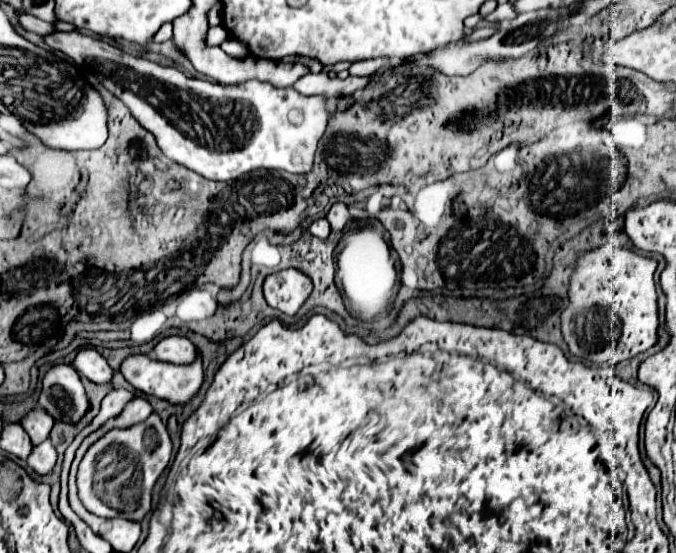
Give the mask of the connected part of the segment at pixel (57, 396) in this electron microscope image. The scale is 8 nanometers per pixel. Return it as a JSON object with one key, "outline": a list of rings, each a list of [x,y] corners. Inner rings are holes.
{"outline":[[[66,364],[54,366],[44,376],[38,404],[54,420],[68,424],[78,424],[90,410],[90,400],[78,372]]]}

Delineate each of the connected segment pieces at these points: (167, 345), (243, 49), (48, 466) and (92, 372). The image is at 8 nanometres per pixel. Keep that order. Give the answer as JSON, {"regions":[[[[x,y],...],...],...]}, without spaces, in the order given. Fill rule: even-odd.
{"regions":[[[[170,336],[164,338],[152,352],[152,356],[160,362],[172,362],[172,364],[192,364],[198,358],[196,346],[182,336]]],[[[236,38],[226,40],[226,42],[222,44],[222,50],[224,50],[228,56],[234,56],[234,58],[246,58],[246,56],[250,56],[248,46],[246,46],[244,42],[236,40]]],[[[48,440],[48,442],[44,442],[44,446],[34,446],[34,450],[28,458],[28,466],[32,466],[40,476],[46,476],[54,470],[56,458],[58,458],[58,452],[52,446],[52,442]]],[[[88,348],[88,350],[80,350],[74,366],[80,374],[84,374],[88,380],[96,382],[96,384],[110,384],[114,370],[108,366],[108,362],[98,354],[98,350]]]]}

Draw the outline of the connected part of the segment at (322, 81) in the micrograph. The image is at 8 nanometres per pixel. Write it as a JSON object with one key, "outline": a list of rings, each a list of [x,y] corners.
{"outline":[[[308,72],[300,80],[292,84],[292,88],[302,94],[302,96],[328,96],[328,98],[338,98],[346,94],[354,94],[358,88],[366,86],[366,82],[374,82],[376,76],[370,78],[360,78],[360,76],[348,76],[346,80],[340,78],[328,78],[326,72],[312,74]]]}

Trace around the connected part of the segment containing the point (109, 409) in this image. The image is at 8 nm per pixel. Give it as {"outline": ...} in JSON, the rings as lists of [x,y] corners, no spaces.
{"outline":[[[112,390],[104,400],[102,400],[102,408],[98,412],[98,416],[94,418],[94,422],[90,426],[86,426],[86,432],[92,434],[96,432],[98,428],[102,428],[110,418],[116,418],[122,414],[122,410],[126,408],[128,402],[134,400],[134,392],[128,392],[128,390]]]}

